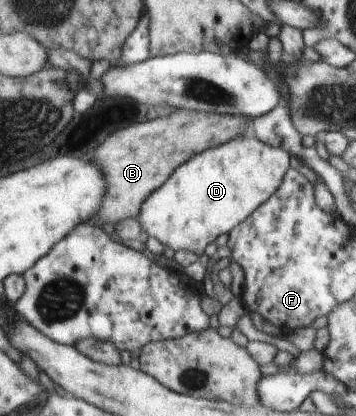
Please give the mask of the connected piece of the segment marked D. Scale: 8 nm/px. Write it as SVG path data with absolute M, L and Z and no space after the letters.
M239 136L227 143L205 150L182 163L160 188L149 194L139 210L137 221L148 237L155 237L165 247L193 252L200 257L205 247L221 233L229 233L245 221L279 187L290 168L291 154L284 149L261 143L256 137Z

